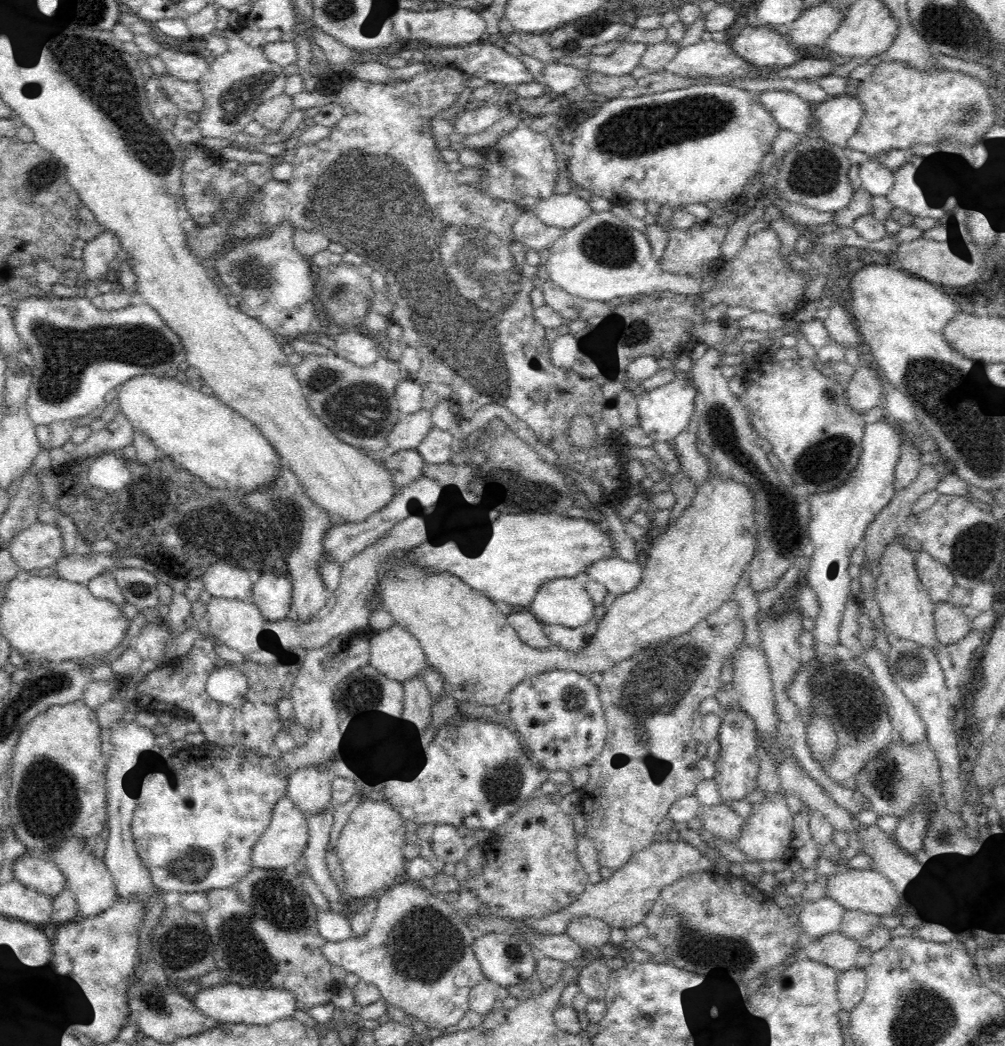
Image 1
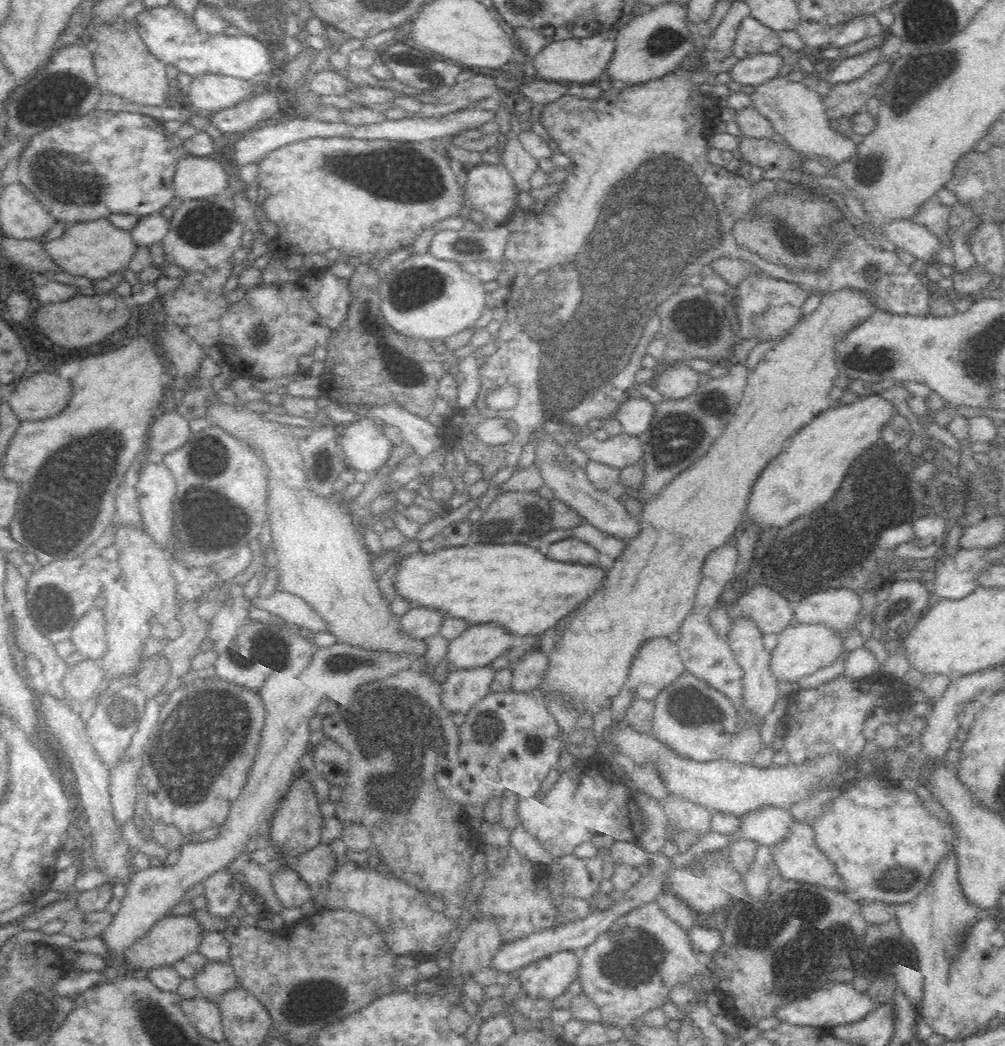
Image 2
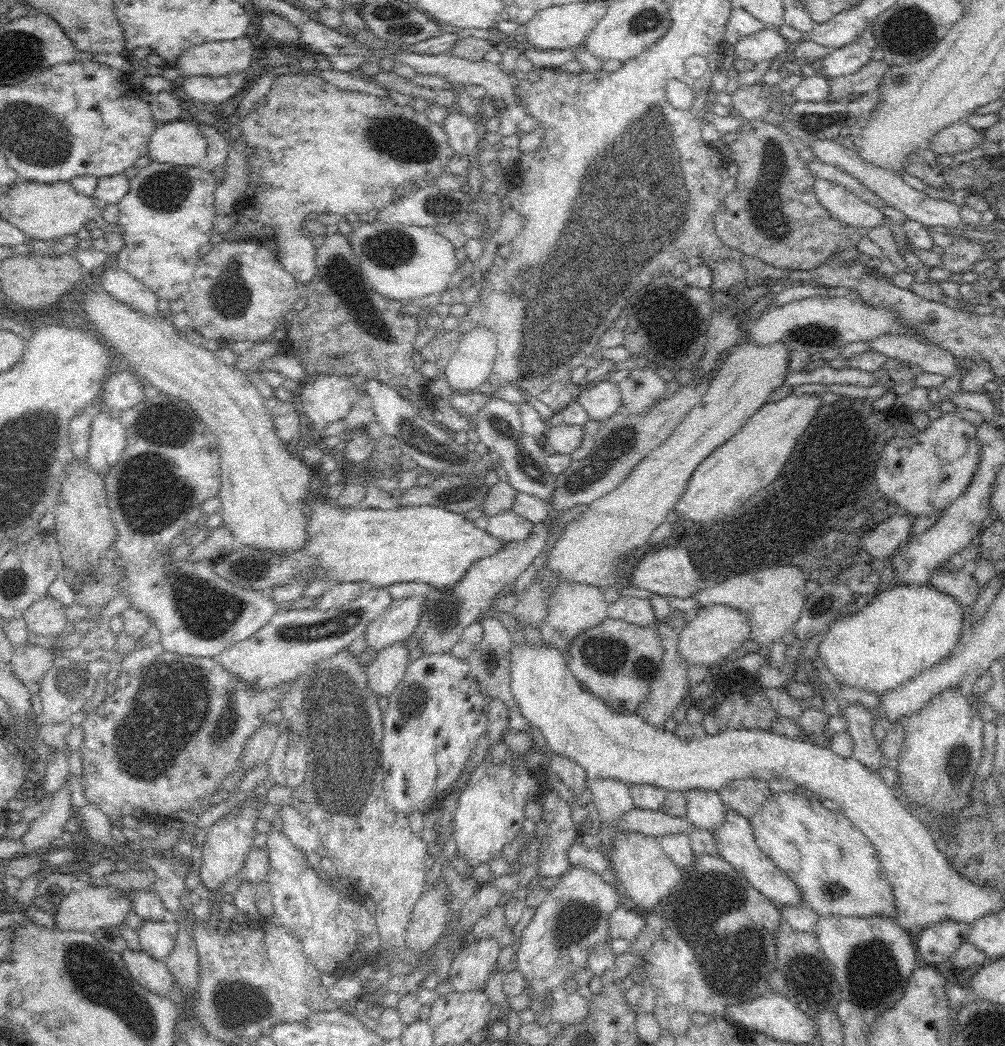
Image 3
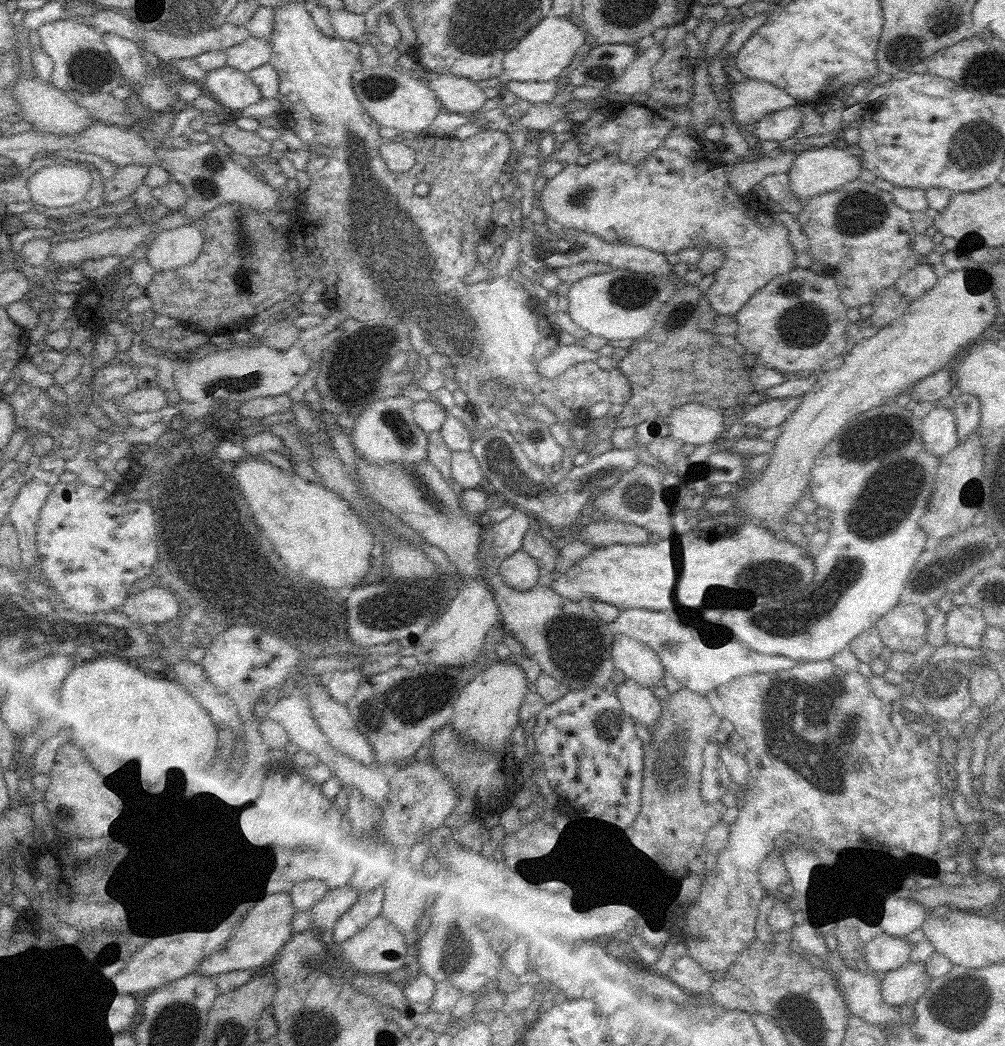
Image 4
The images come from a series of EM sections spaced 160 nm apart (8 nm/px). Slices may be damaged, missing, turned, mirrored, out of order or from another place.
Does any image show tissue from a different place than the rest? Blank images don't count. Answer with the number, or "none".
none

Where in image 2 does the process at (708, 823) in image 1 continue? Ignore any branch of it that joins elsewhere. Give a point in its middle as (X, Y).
(313, 868)

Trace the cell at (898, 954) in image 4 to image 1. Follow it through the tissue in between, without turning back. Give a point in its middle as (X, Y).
(834, 950)

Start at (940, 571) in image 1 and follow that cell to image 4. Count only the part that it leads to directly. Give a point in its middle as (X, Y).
(965, 626)

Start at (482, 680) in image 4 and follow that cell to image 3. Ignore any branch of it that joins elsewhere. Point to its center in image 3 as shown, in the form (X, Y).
(606, 744)

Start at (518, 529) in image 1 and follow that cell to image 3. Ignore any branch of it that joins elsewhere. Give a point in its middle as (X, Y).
(432, 544)

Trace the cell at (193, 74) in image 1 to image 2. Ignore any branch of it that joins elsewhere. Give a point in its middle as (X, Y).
(854, 68)

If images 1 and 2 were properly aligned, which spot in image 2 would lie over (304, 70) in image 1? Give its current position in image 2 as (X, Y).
(720, 86)

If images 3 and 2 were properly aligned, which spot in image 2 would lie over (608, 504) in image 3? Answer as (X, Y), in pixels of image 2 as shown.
(659, 526)

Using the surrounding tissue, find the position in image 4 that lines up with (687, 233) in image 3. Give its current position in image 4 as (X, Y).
(326, 277)

